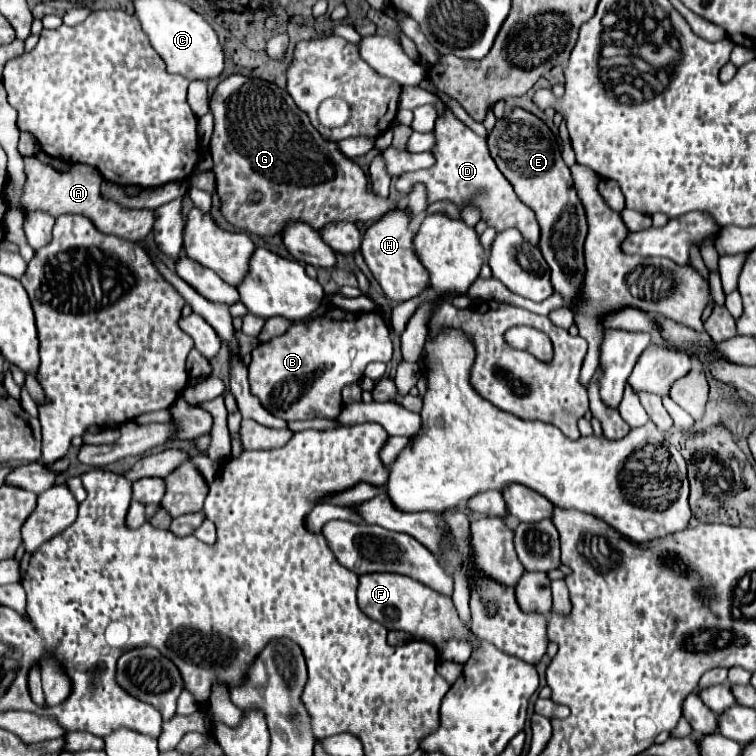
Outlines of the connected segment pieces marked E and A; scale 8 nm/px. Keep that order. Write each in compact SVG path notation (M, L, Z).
M516 106L496 120L486 142L500 172L514 186L518 198L530 206L538 218L542 228L540 250L550 264L554 290L560 292L564 300L574 302L582 284L584 240L588 234L588 224L584 206L572 186L570 168L560 156L560 144L556 136L538 116Z
M30 156L30 158L24 158L24 174L26 174L26 182L20 196L24 214L36 212L36 210L48 212L54 218L62 214L80 214L80 216L86 216L100 232L126 238L130 242L138 242L152 232L154 212L126 208L114 200L104 198L100 194L100 182L98 182L98 178L102 176L98 174L98 170L92 170L90 166L72 164L72 170L68 174L60 174L54 168L44 166L36 156Z

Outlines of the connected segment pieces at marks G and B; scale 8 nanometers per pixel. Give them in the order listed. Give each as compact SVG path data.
M232 74L218 84L210 100L210 110L214 114L210 152L214 158L216 192L220 196L220 210L224 218L236 228L258 236L272 236L280 234L288 220L302 220L314 230L320 230L326 222L336 220L378 222L378 218L384 218L396 208L402 208L410 214L404 202L382 198L370 190L362 168L346 158L334 142L324 140L310 124L306 114L294 104L290 94L272 82Z
M326 312L310 324L292 324L290 330L252 350L248 364L250 392L260 404L286 422L326 418L336 420L342 410L340 390L358 382L370 362L390 362L392 340L376 312Z

